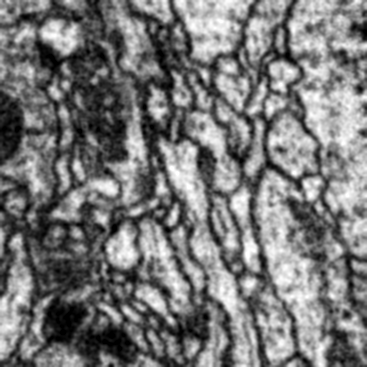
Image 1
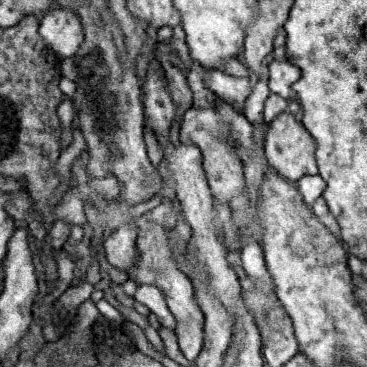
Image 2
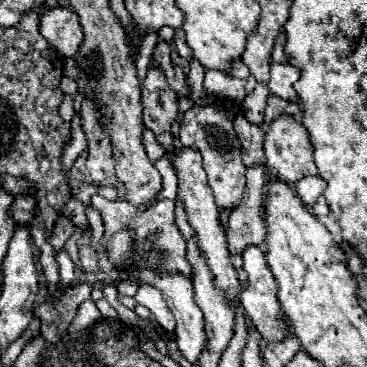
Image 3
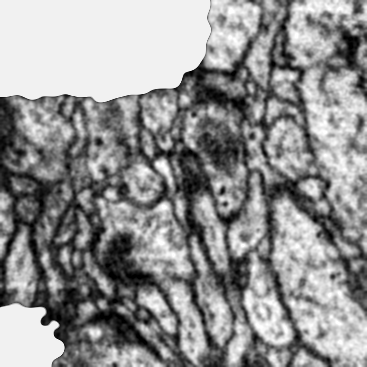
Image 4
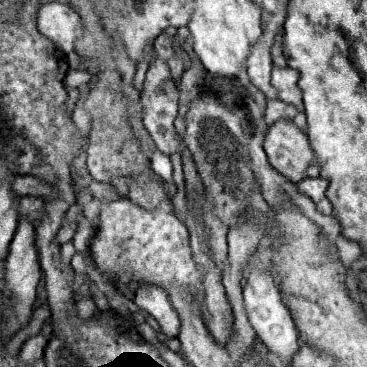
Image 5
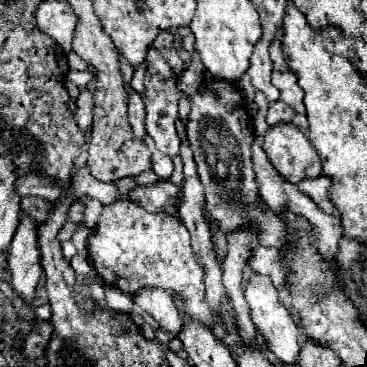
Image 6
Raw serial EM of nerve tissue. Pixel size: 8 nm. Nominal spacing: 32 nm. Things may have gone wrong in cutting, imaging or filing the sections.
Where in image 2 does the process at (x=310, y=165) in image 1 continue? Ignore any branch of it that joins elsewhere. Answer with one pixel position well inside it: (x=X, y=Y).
(x=289, y=149)

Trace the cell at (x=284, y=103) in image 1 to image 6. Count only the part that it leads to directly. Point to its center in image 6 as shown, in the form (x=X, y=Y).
(x=278, y=112)

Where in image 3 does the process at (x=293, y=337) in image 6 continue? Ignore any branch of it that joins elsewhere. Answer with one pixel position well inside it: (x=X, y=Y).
(x=260, y=301)

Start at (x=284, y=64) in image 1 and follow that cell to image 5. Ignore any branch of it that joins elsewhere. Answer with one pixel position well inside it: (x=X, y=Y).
(x=285, y=80)

